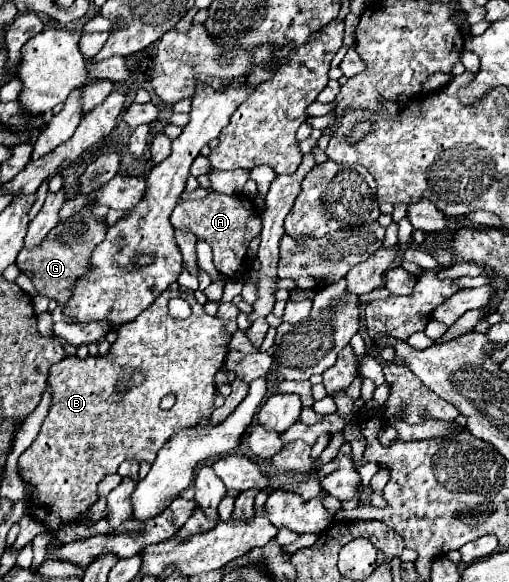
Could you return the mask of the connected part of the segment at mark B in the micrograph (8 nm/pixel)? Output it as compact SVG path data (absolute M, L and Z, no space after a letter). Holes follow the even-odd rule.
M164 291L164 293L158 297L158 301L154 301L154 305L148 307L144 313L140 313L132 323L120 325L120 329L118 329L118 339L116 339L116 343L110 347L110 351L108 351L106 355L88 355L86 359L78 359L76 355L68 355L68 357L64 357L64 361L60 361L60 363L56 363L56 365L50 367L50 373L48 373L48 385L52 387L52 407L50 407L50 413L48 413L48 417L46 417L46 421L44 421L44 425L42 425L42 429L40 429L36 441L34 441L34 443L20 455L20 459L18 459L18 469L20 469L22 479L34 487L34 491L32 491L32 495L30 495L30 499L28 499L28 515L30 515L32 519L40 521L42 525L46 525L50 531L56 531L56 529L60 529L62 525L68 525L68 523L82 523L82 521L86 521L86 519L88 519L88 511L90 511L90 507L92 507L94 503L88 503L88 505L86 505L86 503L76 503L76 501L94 499L94 497L96 497L96 501L98 501L98 483L100 483L106 475L116 473L122 461L126 461L126 459L136 459L136 461L154 463L158 451L164 447L164 443L168 441L168 437L170 437L172 433L178 433L178 431L182 431L182 429L186 429L186 427L196 425L198 421L210 417L212 411L216 409L216 407L214 407L214 397L216 397L216 381L214 381L214 375L216 375L216 373L224 367L224 363L226 363L228 343L230 343L232 335L224 329L222 321L220 321L218 317L208 315L208 313L204 311L204 305L200 305L192 295L188 295L188 303L192 305L192 315L190 315L188 319L174 319L174 317L170 317L170 315L168 315L168 301L174 299L174 297L184 297L184 295L182 295L180 291ZM138 371L144 373L144 381L142 381L140 385L128 385L128 379L130 379L134 373L138 373ZM168 393L174 393L174 395L176 395L176 405L174 405L172 409L168 409L168 411L162 411L162 409L160 409L160 399L162 399L164 395L168 395Z

